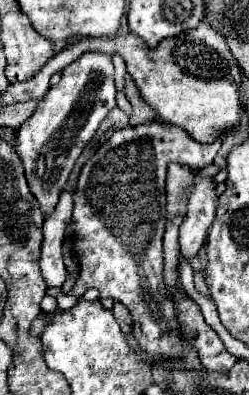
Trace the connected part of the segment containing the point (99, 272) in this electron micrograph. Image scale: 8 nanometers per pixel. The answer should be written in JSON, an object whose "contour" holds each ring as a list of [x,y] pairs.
{"contour":[[[153,120],[141,126],[127,126],[115,130],[113,136],[83,164],[77,186],[73,190],[73,250],[79,256],[79,278],[69,296],[81,298],[89,288],[99,290],[99,298],[113,298],[121,302],[133,316],[133,336],[141,352],[153,360],[181,360],[183,338],[179,336],[179,322],[175,320],[175,306],[167,296],[163,282],[163,228],[165,228],[165,178],[171,162],[187,166],[189,170],[201,170],[209,166],[221,148],[223,136],[215,142],[195,142],[181,128]]]}

